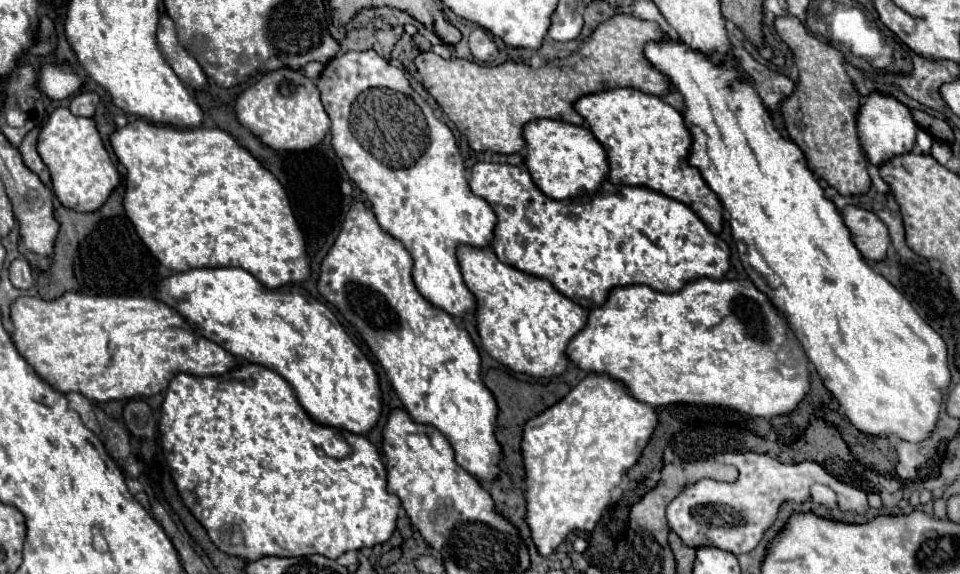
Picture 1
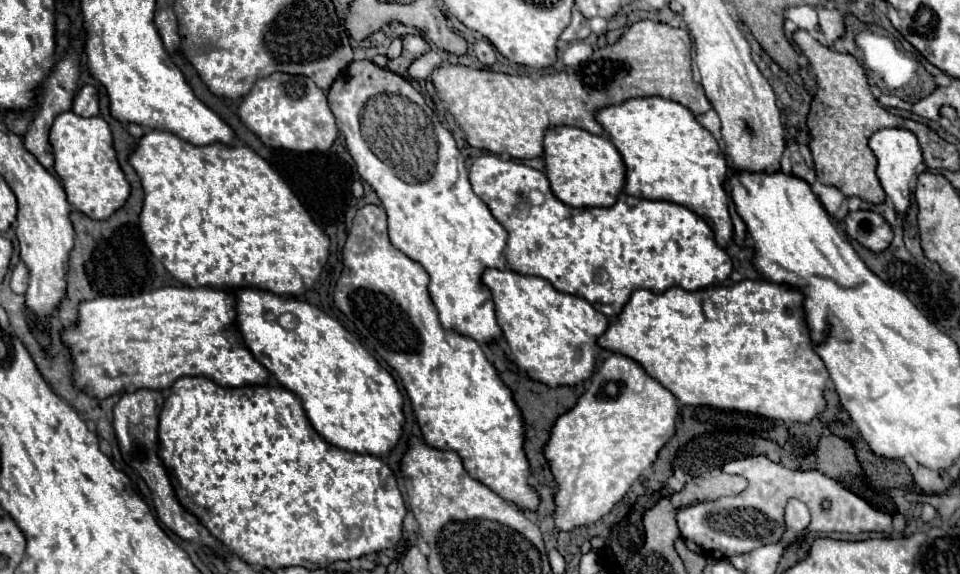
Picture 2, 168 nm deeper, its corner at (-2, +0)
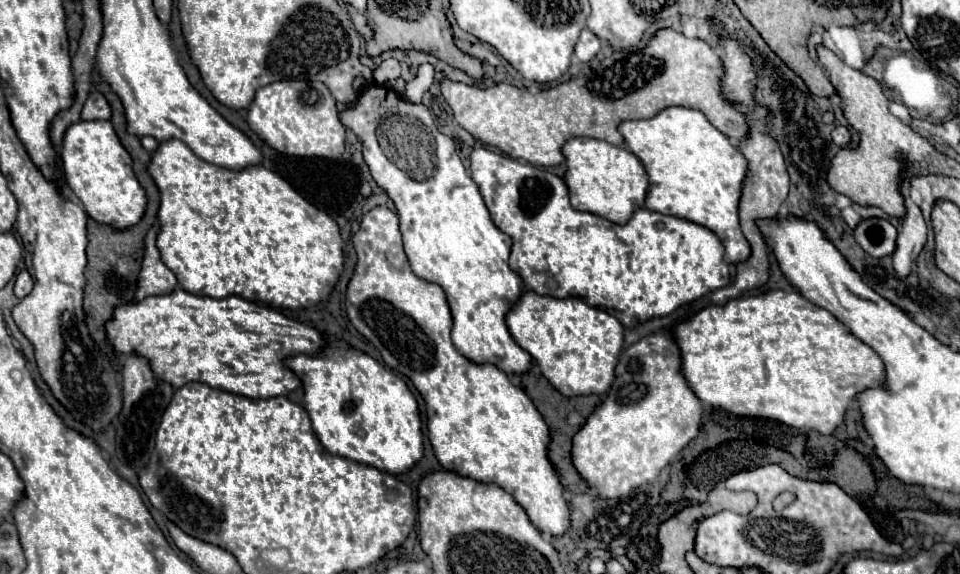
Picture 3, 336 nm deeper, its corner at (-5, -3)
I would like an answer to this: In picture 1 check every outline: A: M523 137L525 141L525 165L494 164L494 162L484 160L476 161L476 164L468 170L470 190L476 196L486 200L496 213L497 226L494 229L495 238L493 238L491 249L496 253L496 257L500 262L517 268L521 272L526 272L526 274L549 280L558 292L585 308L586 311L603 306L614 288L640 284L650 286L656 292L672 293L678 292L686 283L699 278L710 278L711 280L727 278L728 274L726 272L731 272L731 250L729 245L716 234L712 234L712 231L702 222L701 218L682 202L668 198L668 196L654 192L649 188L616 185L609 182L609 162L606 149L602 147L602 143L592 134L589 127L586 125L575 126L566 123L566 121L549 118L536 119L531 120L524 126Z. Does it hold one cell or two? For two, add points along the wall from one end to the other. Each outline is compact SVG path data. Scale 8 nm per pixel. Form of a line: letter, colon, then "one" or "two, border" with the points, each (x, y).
A: two, border (525, 164), (531, 180), (546, 195), (553, 199), (593, 194), (607, 179)

